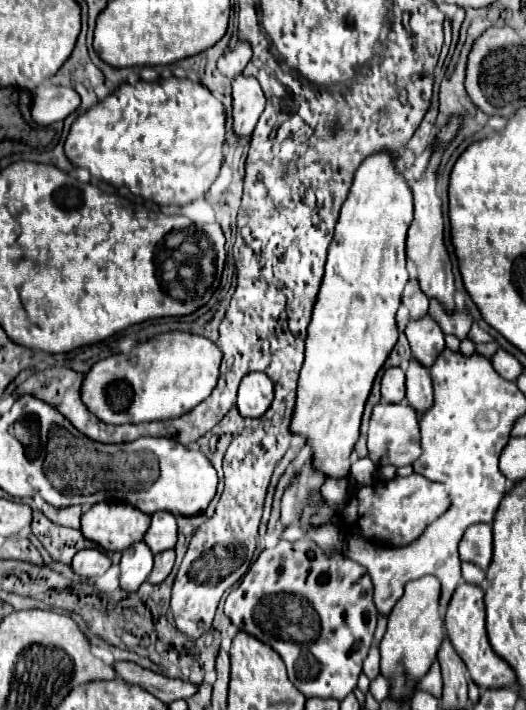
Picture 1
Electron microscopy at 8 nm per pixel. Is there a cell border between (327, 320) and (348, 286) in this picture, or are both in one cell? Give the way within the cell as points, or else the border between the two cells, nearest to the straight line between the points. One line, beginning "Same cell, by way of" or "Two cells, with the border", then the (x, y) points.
Same cell, by way of (335, 300)

